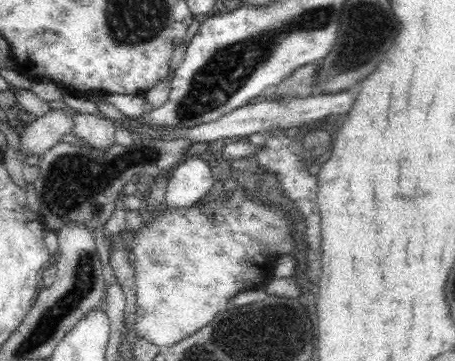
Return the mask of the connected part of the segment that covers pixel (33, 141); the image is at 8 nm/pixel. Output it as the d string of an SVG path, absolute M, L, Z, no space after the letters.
M50 109L45 116L32 118L19 133L21 152L24 156L43 154L61 142L65 134L71 134L74 116L64 109Z

